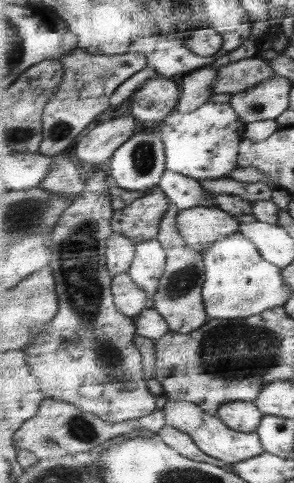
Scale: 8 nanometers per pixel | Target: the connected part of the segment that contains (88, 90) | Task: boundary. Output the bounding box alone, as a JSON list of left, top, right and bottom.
[41,48,149,156]

